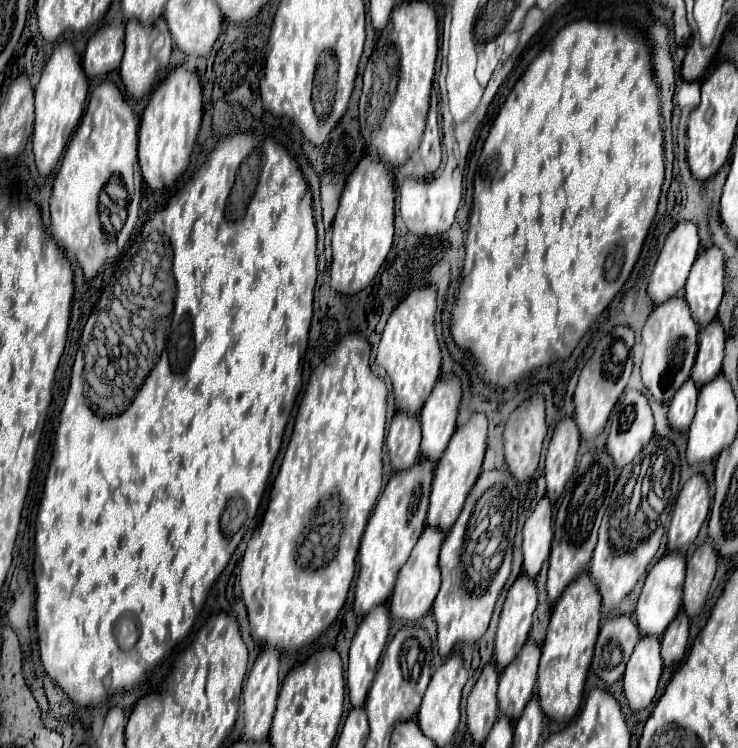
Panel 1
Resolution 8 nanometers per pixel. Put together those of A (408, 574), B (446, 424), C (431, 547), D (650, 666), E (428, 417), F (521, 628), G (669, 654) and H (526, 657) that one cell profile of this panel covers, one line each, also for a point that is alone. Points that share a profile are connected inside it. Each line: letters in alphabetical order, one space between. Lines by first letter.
A C
B E
D
F
G
H

